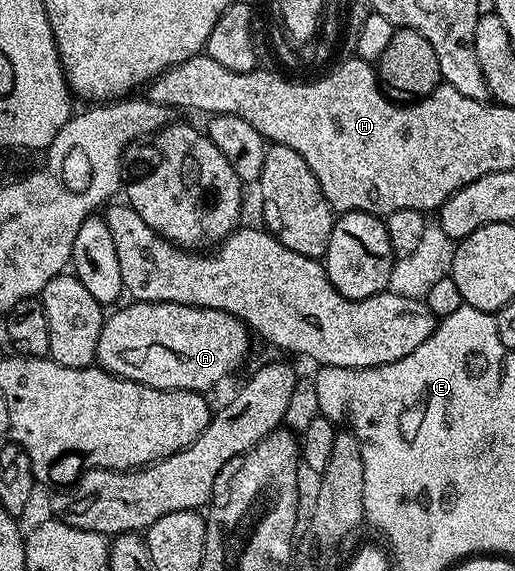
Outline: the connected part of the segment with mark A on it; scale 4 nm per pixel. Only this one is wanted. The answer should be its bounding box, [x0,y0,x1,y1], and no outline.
[96,301,251,392]

